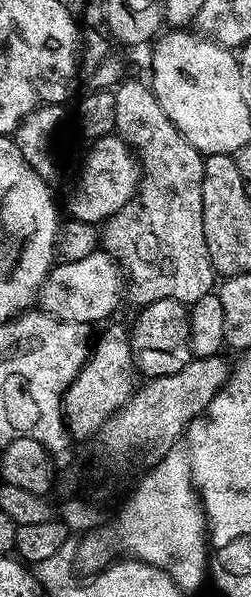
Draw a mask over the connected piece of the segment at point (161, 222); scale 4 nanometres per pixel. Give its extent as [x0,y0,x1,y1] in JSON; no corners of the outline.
[101,79,217,306]

